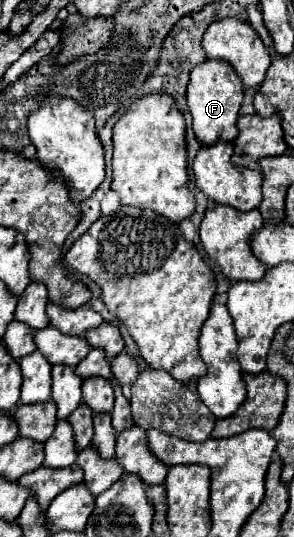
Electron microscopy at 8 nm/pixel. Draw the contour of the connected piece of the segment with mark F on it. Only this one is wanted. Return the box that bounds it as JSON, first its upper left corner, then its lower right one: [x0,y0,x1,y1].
[188,60,244,144]

